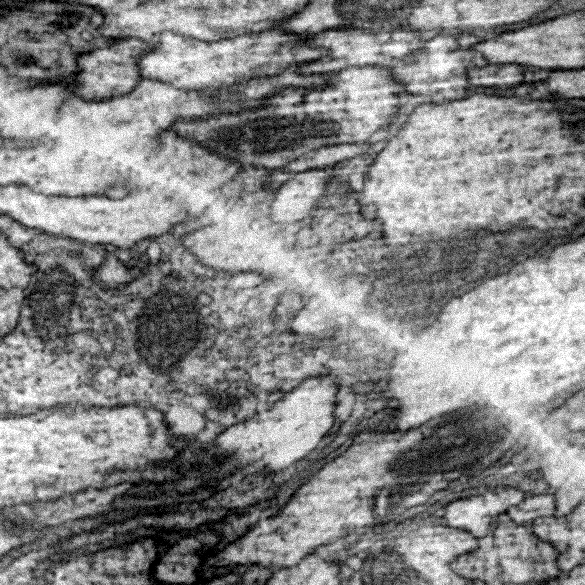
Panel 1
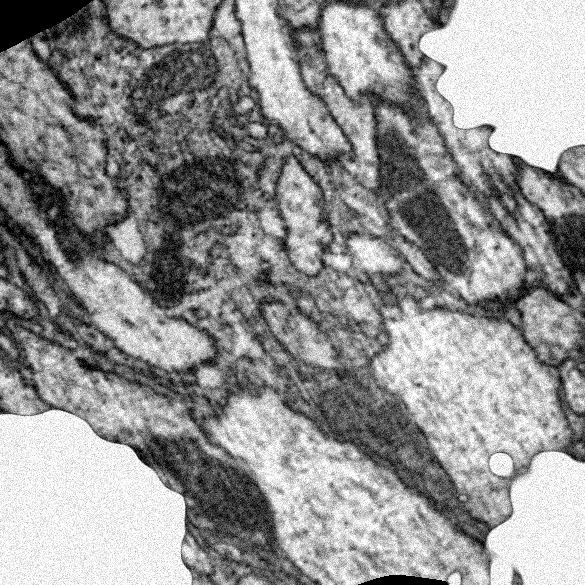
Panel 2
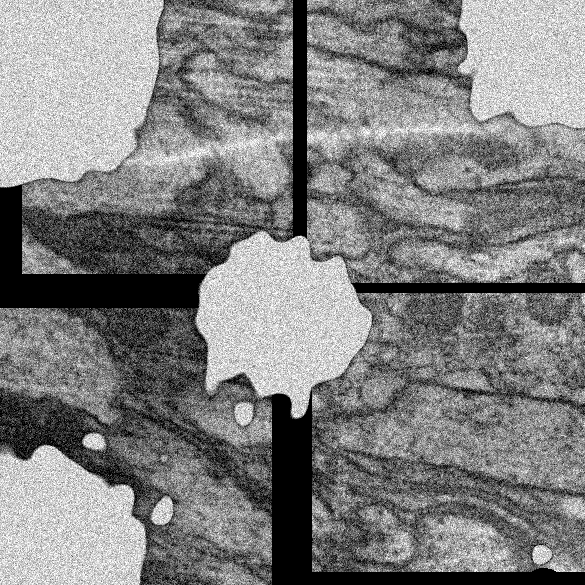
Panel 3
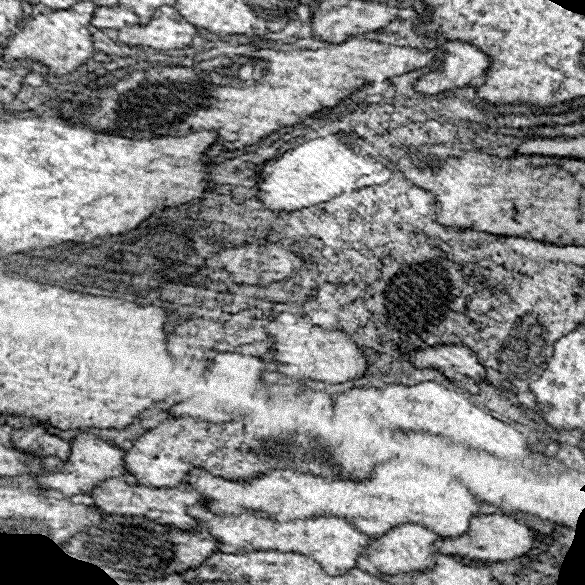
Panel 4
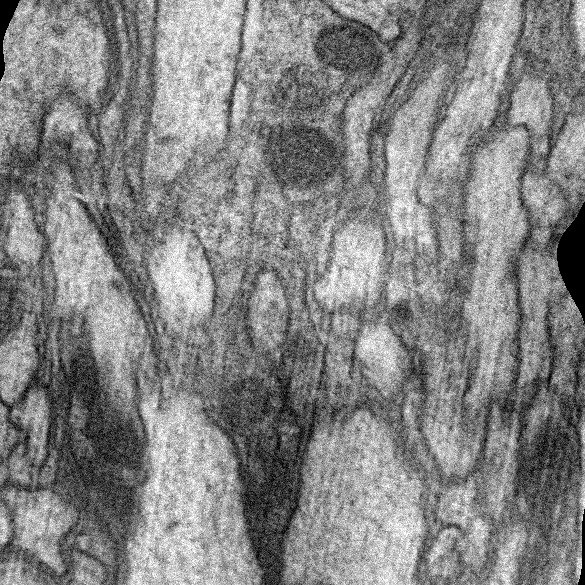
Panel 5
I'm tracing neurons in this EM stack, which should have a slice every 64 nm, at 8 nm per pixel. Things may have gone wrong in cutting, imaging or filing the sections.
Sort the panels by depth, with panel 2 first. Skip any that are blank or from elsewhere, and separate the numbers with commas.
2, 1, 4, 5, 3

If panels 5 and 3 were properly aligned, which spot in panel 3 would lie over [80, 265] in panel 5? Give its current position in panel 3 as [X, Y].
[228, 520]

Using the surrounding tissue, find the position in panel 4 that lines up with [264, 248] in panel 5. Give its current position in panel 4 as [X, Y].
[326, 261]

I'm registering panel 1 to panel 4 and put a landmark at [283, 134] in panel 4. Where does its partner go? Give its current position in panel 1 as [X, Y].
[341, 446]

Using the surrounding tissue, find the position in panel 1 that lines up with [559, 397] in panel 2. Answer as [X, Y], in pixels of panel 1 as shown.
[496, 94]

